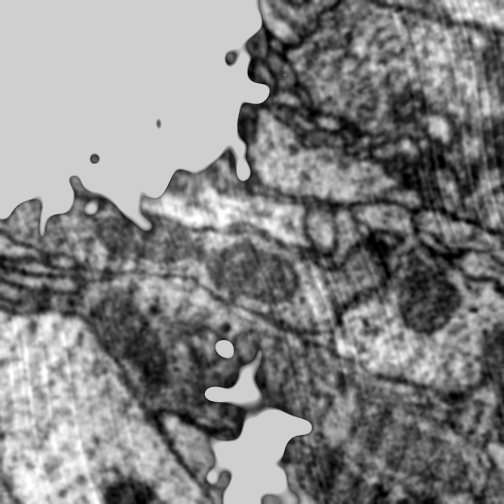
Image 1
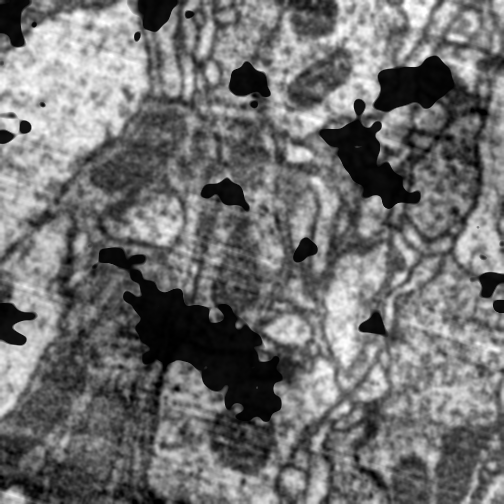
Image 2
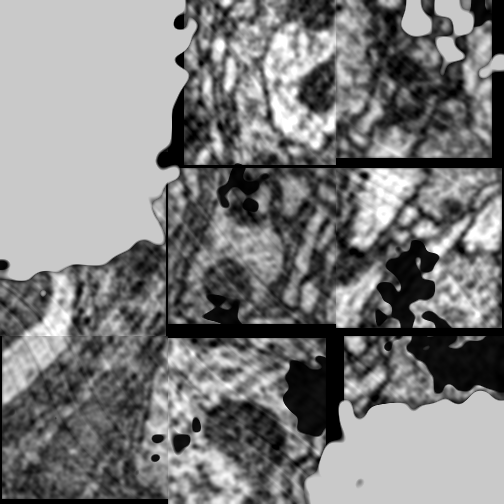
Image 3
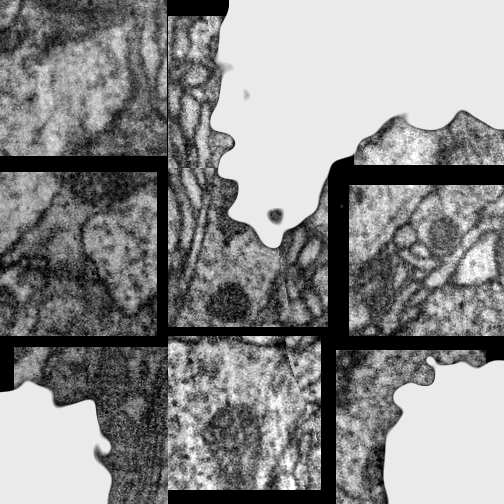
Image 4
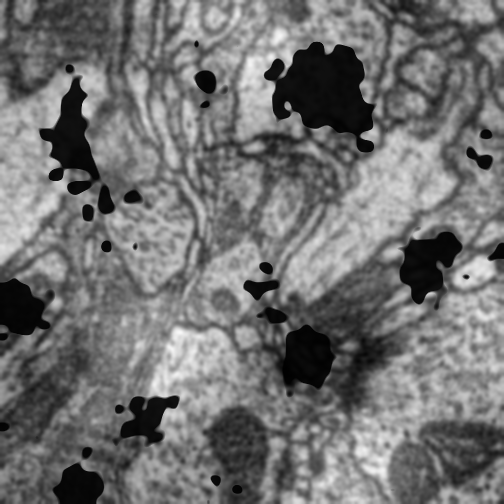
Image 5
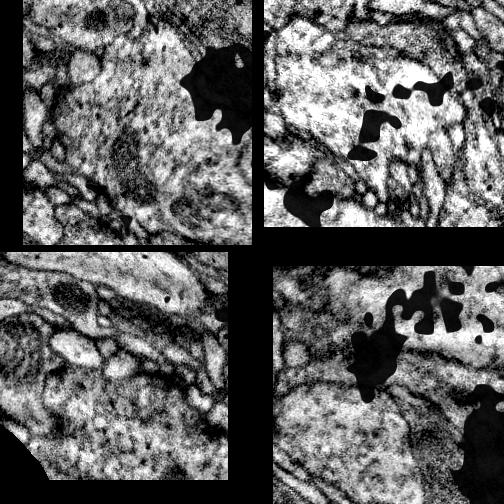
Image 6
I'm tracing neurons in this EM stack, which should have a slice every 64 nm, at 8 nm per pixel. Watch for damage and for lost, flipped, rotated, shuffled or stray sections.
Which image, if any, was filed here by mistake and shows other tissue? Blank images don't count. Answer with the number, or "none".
none

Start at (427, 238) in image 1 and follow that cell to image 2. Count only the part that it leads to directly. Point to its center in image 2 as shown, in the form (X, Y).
(301, 459)

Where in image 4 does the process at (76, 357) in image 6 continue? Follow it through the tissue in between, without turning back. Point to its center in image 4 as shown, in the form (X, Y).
(479, 265)

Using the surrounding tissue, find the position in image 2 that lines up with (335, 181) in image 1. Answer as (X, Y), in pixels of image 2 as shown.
(345, 333)

